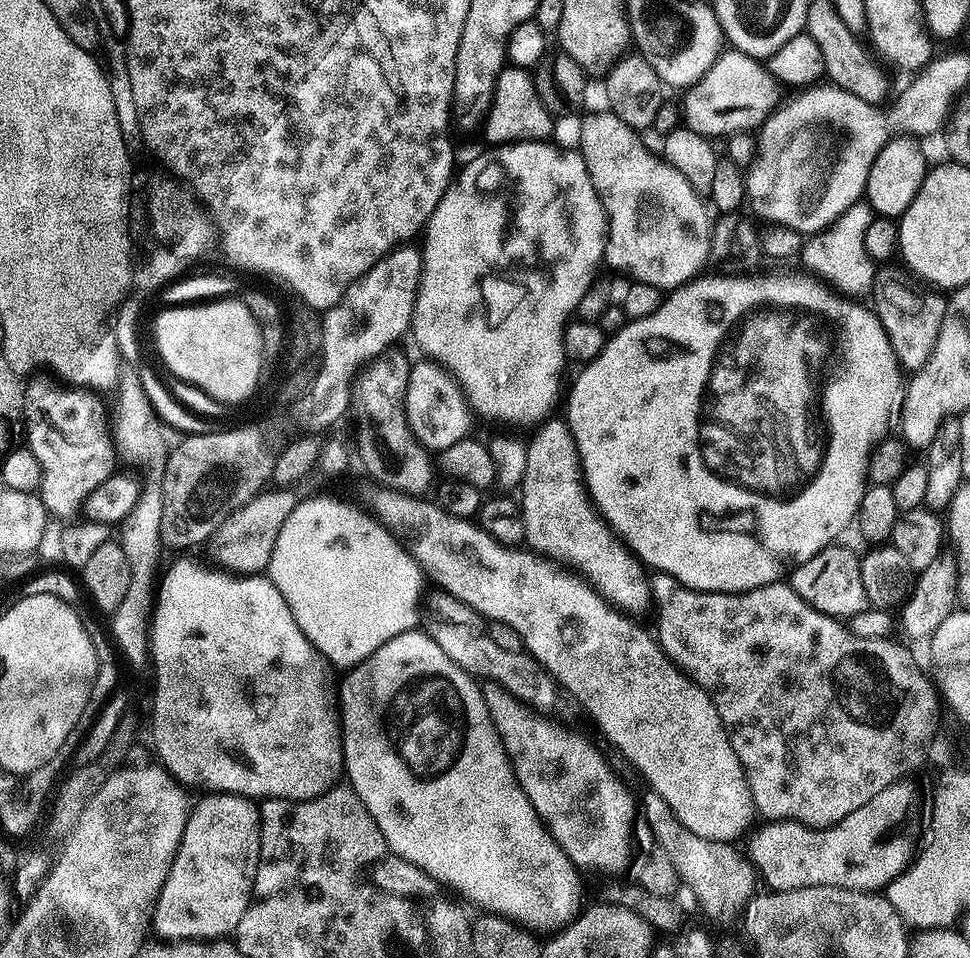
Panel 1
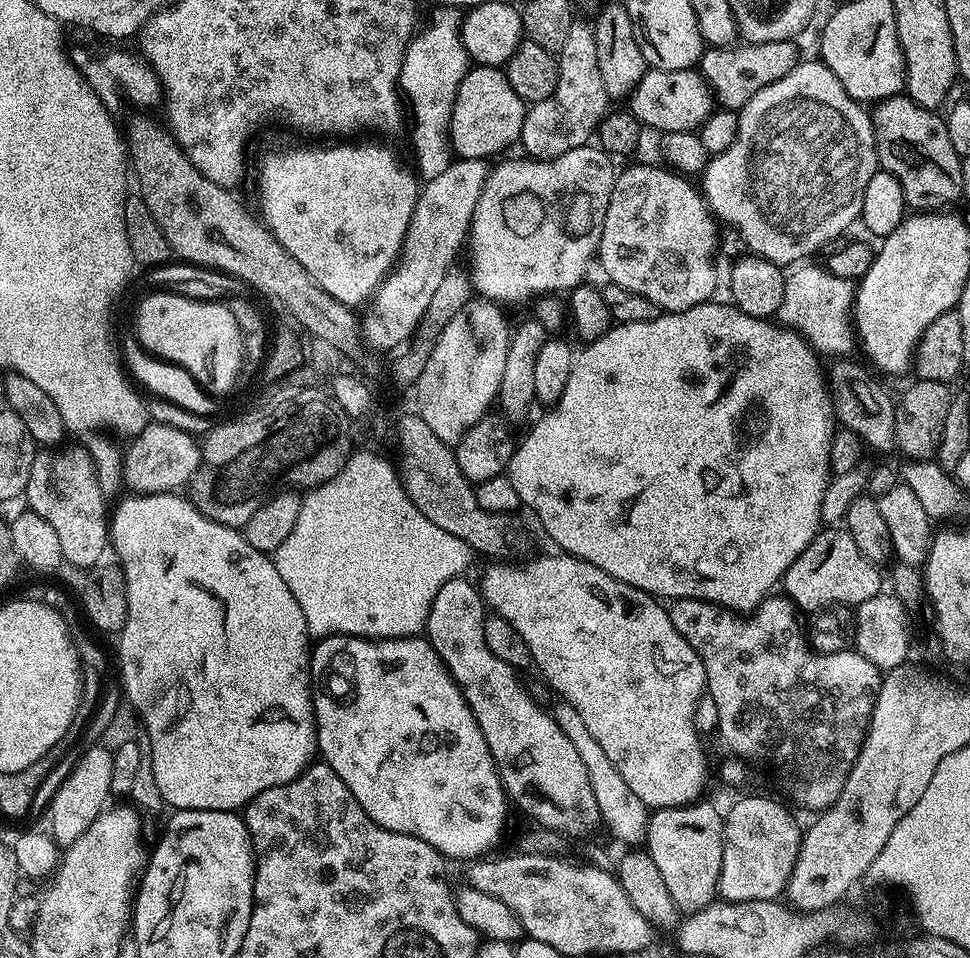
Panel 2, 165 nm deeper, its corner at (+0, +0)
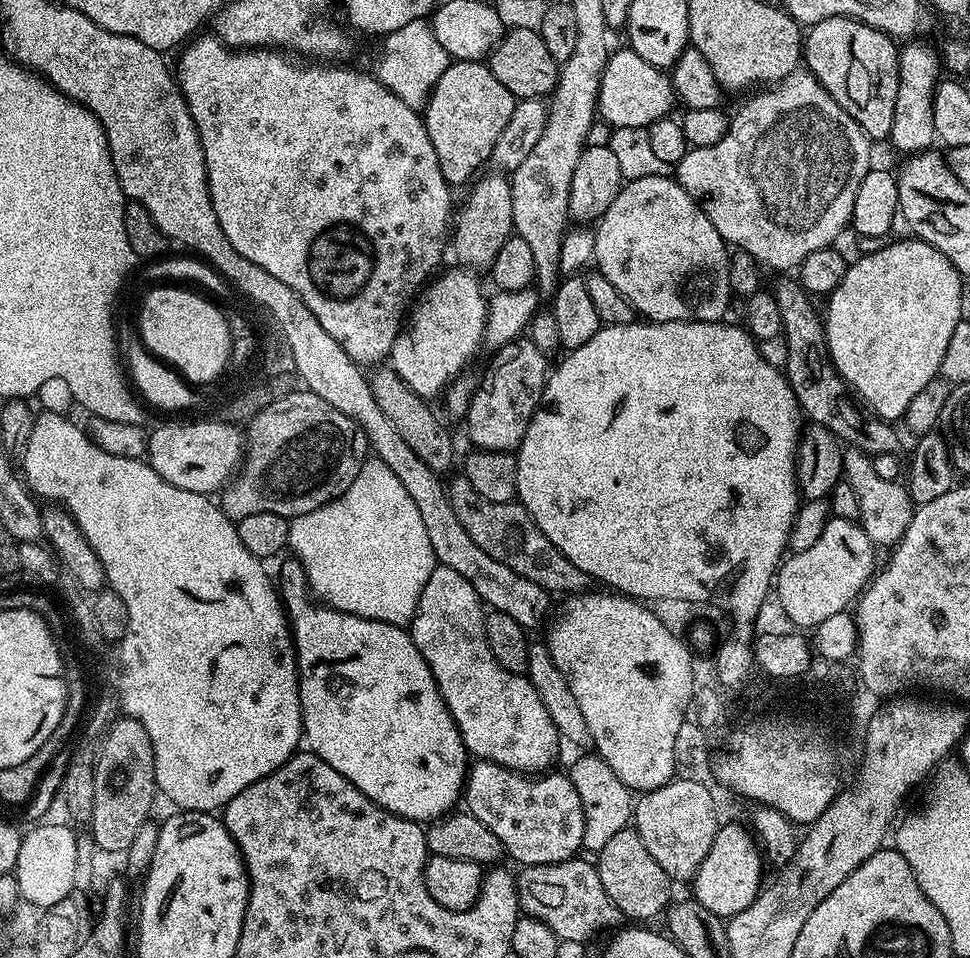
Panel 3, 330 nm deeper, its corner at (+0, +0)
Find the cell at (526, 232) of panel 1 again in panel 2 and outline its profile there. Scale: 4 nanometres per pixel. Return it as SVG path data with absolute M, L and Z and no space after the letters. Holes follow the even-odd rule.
M585 146L575 148L566 154L554 157L553 160L537 160L535 158L523 158L524 160L501 159L497 168L489 171L486 182L482 186L482 192L478 194L478 202L474 206L472 214L472 225L466 237L467 251L472 251L472 270L470 268L470 281L473 289L483 299L495 302L497 305L520 304L523 300L535 301L541 296L549 294L564 294L569 290L577 288L579 284L585 283L588 267L594 264L594 257L597 255L602 238L602 226L606 218L606 206L610 206L610 194L612 183L616 180L617 169L612 169L613 157L599 146Z

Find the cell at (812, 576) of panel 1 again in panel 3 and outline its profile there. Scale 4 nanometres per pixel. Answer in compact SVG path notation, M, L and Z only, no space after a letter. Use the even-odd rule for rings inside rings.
M832 516L826 522L826 530L822 530L818 542L814 542L810 550L792 552L781 563L774 577L774 600L776 596L785 618L793 624L791 626L793 629L815 630L822 622L826 622L826 618L849 611L855 605L860 593L867 588L869 580L877 571L876 555L878 555L877 549L870 542L870 538L866 538L866 530L862 530L860 523Z

